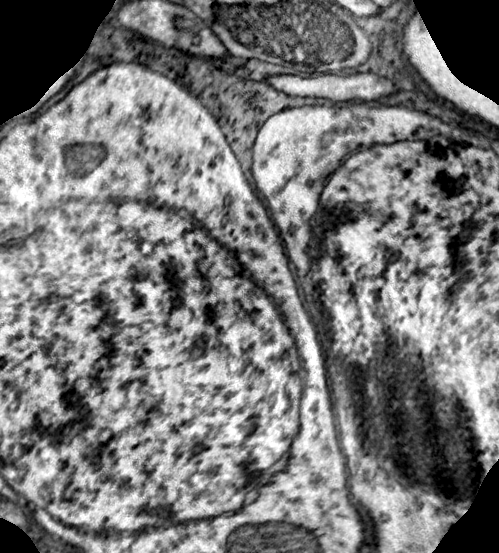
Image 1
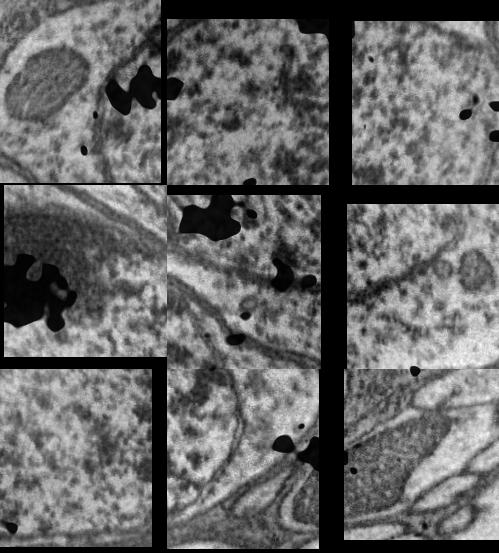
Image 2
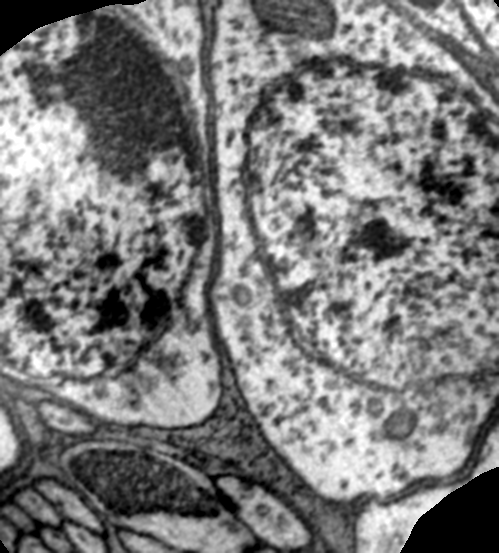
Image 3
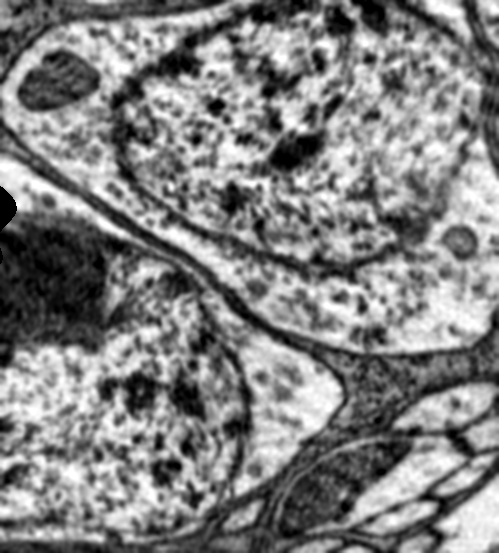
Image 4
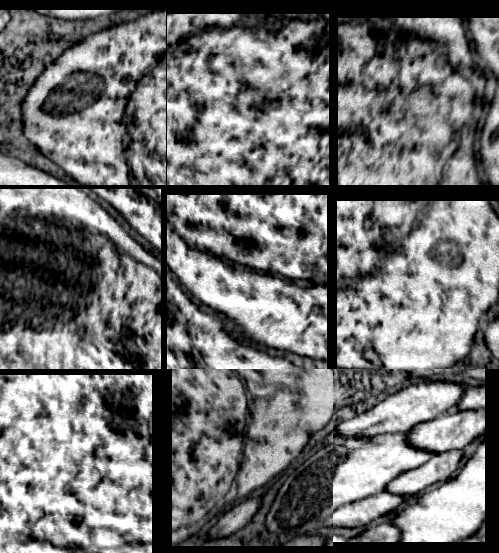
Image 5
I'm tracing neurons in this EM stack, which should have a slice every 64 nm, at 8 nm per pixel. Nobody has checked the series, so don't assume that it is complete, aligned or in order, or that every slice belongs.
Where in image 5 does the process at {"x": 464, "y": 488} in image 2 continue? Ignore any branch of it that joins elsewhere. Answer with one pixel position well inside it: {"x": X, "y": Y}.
{"x": 354, "y": 515}

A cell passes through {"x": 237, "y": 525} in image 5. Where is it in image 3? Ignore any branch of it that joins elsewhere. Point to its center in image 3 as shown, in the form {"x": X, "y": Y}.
{"x": 57, "y": 418}

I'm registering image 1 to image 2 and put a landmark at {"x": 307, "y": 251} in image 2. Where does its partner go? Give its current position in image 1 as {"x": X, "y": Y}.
{"x": 182, "y": 261}

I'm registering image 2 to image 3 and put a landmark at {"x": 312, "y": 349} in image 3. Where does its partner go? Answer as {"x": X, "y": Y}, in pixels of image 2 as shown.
{"x": 359, "y": 287}

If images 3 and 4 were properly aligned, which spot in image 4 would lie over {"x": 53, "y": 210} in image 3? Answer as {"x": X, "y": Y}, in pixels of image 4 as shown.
{"x": 87, "y": 401}

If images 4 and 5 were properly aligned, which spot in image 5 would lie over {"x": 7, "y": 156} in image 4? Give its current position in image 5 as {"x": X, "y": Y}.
{"x": 18, "y": 162}

